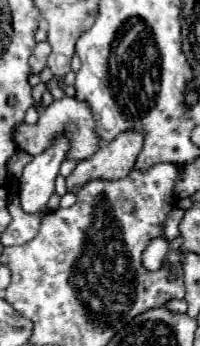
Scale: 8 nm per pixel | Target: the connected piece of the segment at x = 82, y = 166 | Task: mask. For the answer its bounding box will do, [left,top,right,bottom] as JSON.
[66,133,140,193]

